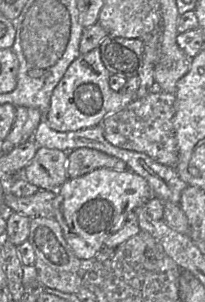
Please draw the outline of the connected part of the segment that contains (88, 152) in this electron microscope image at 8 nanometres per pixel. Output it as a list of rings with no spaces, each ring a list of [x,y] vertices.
[[[77,148],[68,152],[66,170],[68,178],[76,178],[98,168],[127,170],[122,160],[91,148]]]

